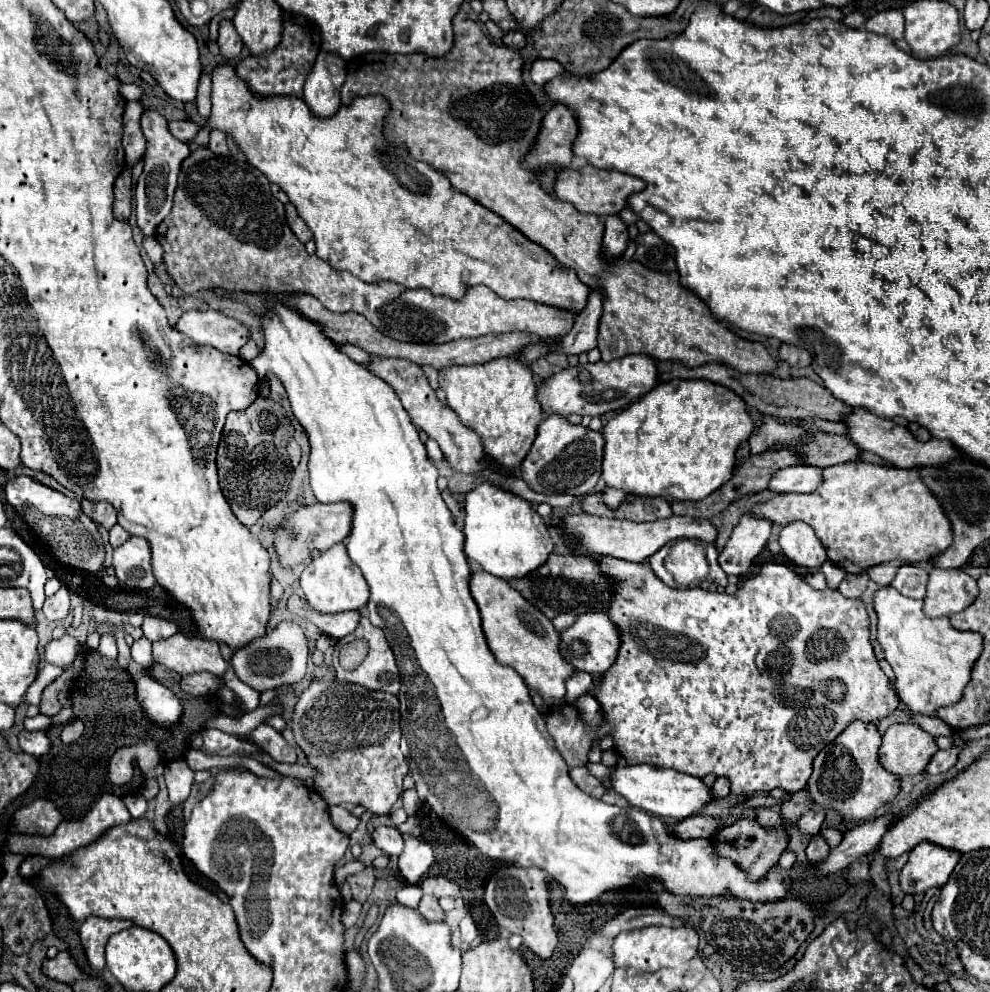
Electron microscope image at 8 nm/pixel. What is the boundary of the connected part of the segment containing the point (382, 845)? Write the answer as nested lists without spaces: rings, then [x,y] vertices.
[[[376,827],[372,831],[372,841],[378,849],[382,849],[390,857],[402,855],[402,835],[396,831],[396,827]]]

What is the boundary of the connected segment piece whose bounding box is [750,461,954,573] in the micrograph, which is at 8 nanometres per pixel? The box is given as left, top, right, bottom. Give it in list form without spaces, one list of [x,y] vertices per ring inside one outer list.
[[[848,461],[842,465],[826,467],[824,483],[816,493],[810,495],[782,493],[776,495],[772,501],[754,505],[750,511],[758,517],[766,517],[780,525],[788,525],[792,521],[808,523],[816,531],[822,545],[826,547],[828,559],[840,565],[846,573],[862,573],[872,565],[894,561],[894,559],[910,561],[910,563],[932,561],[942,551],[946,551],[946,547],[950,547],[954,539],[950,531],[950,519],[946,519],[946,513],[942,511],[938,499],[934,499],[932,491],[920,481],[916,469],[882,467],[864,461]]]

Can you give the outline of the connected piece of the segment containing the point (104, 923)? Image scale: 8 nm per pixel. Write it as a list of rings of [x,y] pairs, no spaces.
[[[90,915],[82,925],[80,925],[80,943],[86,951],[88,963],[92,969],[98,973],[104,971],[106,961],[104,961],[104,947],[110,935],[132,927],[132,921],[124,919],[104,919],[104,917],[94,917]]]

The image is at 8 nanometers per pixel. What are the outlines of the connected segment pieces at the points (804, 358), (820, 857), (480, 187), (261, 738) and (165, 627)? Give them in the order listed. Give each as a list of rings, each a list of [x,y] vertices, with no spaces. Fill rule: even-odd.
[[[782,343],[782,347],[778,349],[778,355],[790,367],[808,367],[808,365],[812,365],[812,355],[802,347],[794,347],[794,345]]]
[[[812,835],[810,845],[808,845],[808,849],[806,849],[806,857],[808,857],[814,865],[820,865],[820,863],[826,859],[828,851],[830,851],[830,847],[826,845],[826,841],[824,841],[820,835]]]
[[[466,13],[454,17],[454,45],[442,59],[430,59],[422,53],[414,55],[388,55],[388,53],[368,53],[348,61],[346,81],[340,91],[342,105],[348,105],[356,95],[382,95],[390,103],[390,111],[384,121],[382,135],[394,147],[404,147],[416,161],[428,163],[446,175],[454,189],[470,195],[474,201],[496,211],[510,225],[520,229],[528,239],[546,247],[564,267],[576,271],[582,283],[590,287],[602,287],[604,295],[604,315],[598,329],[598,349],[602,351],[602,361],[610,361],[628,353],[644,353],[658,361],[678,361],[686,367],[700,367],[706,363],[722,363],[734,367],[742,373],[770,375],[776,369],[776,361],[768,355],[762,343],[746,341],[734,335],[726,325],[718,323],[708,307],[686,293],[680,287],[678,271],[658,273],[642,267],[636,261],[618,259],[614,263],[604,263],[600,253],[604,223],[596,215],[578,213],[570,203],[558,201],[556,197],[542,191],[534,173],[520,167],[520,159],[538,135],[542,113],[530,103],[522,83],[522,57],[504,45],[494,45]]]
[[[270,725],[258,727],[254,733],[250,733],[248,739],[254,741],[254,743],[258,743],[274,761],[278,761],[278,763],[296,763],[294,749]]]
[[[146,617],[142,623],[142,631],[148,641],[160,641],[178,633],[178,625],[174,621],[160,619],[160,617]]]

